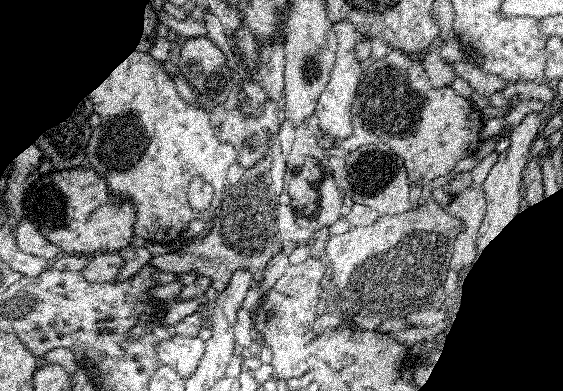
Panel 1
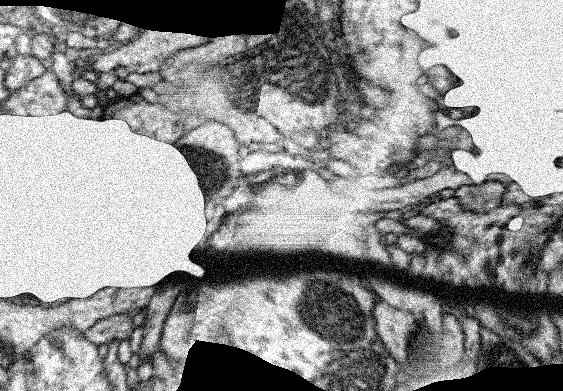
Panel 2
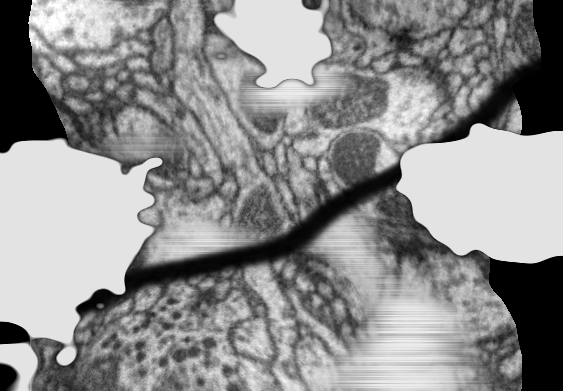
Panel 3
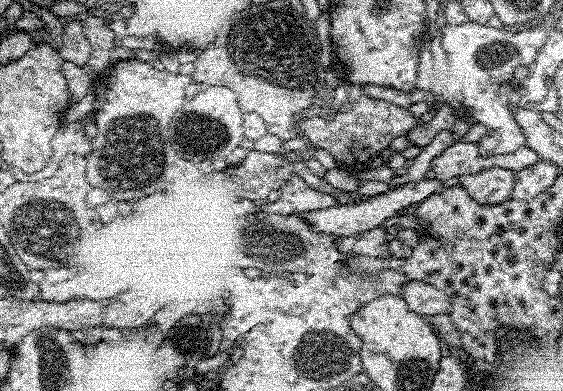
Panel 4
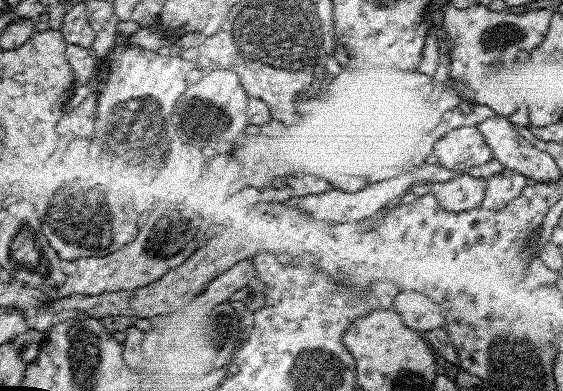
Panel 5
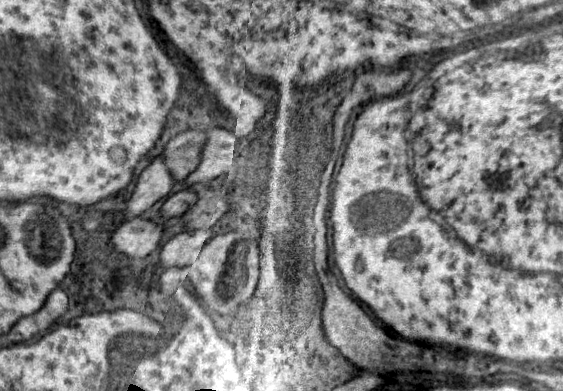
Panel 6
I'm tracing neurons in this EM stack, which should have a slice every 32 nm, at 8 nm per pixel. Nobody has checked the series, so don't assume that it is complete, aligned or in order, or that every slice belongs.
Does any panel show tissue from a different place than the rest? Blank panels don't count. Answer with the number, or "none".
6

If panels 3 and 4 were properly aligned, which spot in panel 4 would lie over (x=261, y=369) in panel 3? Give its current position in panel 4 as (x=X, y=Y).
(x=518, y=181)

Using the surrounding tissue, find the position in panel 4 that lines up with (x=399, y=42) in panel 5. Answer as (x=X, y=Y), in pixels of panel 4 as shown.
(x=395, y=59)

